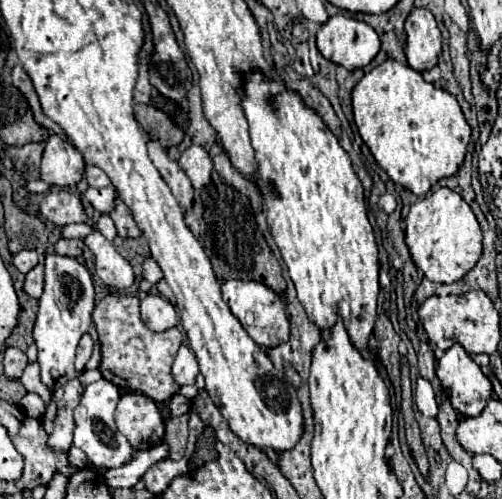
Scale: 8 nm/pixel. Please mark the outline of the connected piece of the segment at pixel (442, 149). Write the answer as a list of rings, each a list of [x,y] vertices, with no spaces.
[[[387,59],[371,69],[353,89],[353,113],[359,135],[379,167],[415,195],[425,195],[439,179],[455,175],[463,163],[471,127],[457,99],[427,83],[409,65]]]

